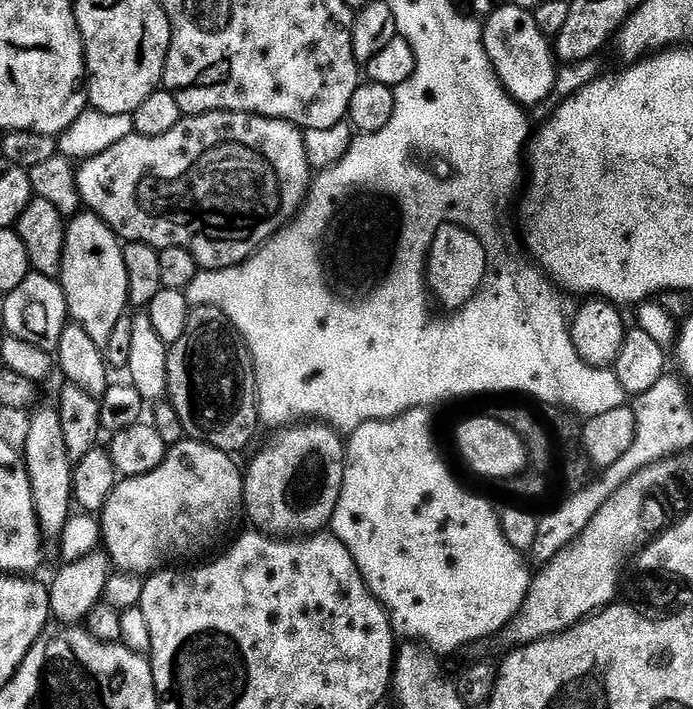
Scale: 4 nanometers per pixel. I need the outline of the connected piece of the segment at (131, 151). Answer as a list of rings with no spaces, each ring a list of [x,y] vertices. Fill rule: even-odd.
[[[203,112],[201,116],[184,116],[178,122],[178,126],[170,130],[170,134],[162,134],[158,138],[135,134],[127,136],[122,138],[122,142],[118,142],[118,146],[110,146],[110,150],[102,150],[102,154],[83,161],[76,170],[76,181],[83,207],[106,221],[116,231],[121,241],[129,244],[148,244],[157,250],[181,248],[190,253],[197,265],[204,270],[232,268],[251,258],[271,237],[296,219],[297,212],[304,207],[304,201],[308,198],[308,189],[313,179],[314,169],[308,165],[306,158],[304,132],[285,120],[271,120],[249,112]]]

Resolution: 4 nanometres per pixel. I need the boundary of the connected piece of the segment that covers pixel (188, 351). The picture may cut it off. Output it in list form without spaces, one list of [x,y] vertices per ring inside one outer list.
[[[195,306],[188,313],[186,334],[168,349],[167,399],[178,414],[185,437],[209,444],[229,454],[237,454],[255,438],[255,428],[261,427],[260,404],[256,400],[256,386],[251,379],[244,380],[239,368],[253,367],[248,346],[236,333],[236,327],[214,306]]]

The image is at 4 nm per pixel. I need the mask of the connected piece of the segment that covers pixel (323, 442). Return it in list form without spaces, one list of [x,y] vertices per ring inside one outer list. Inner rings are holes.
[[[297,422],[273,436],[243,473],[242,508],[252,519],[251,527],[277,538],[303,538],[325,531],[342,494],[345,437],[323,422]]]

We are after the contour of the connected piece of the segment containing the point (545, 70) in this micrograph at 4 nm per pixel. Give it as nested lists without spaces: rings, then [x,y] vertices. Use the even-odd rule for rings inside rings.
[[[504,2],[493,12],[487,13],[482,27],[484,49],[505,90],[521,106],[542,103],[556,88],[558,61],[549,37],[542,30],[538,30],[535,15],[527,8]]]

